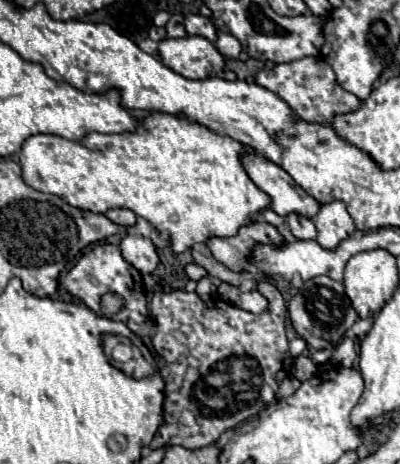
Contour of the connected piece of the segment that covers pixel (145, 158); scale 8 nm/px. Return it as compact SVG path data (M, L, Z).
M154 113L146 117L134 133L104 135L92 131L78 141L68 141L56 135L32 135L24 141L18 161L26 183L36 191L58 195L72 207L92 213L106 213L112 207L132 209L138 217L154 223L158 231L168 231L174 253L184 253L196 241L204 243L210 235L236 235L236 231L250 223L260 209L270 205L270 197L252 183L240 163L244 151L252 149L226 135L214 133L200 123L178 119L176 115Z

